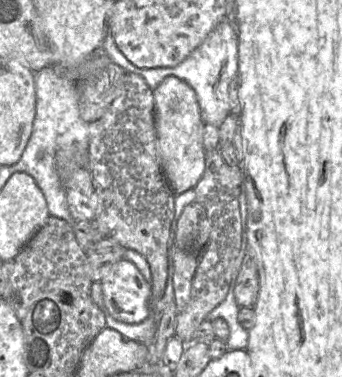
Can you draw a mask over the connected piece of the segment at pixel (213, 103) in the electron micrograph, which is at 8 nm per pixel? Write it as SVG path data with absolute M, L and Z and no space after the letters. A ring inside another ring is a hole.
M228 18L223 19L205 40L183 62L175 67L136 67L117 48L109 32L102 43L101 51L109 57L112 63L122 67L126 72L140 75L153 91L169 76L185 81L196 93L202 119L205 123L219 127L230 113L229 85L238 74L238 32L235 22Z

